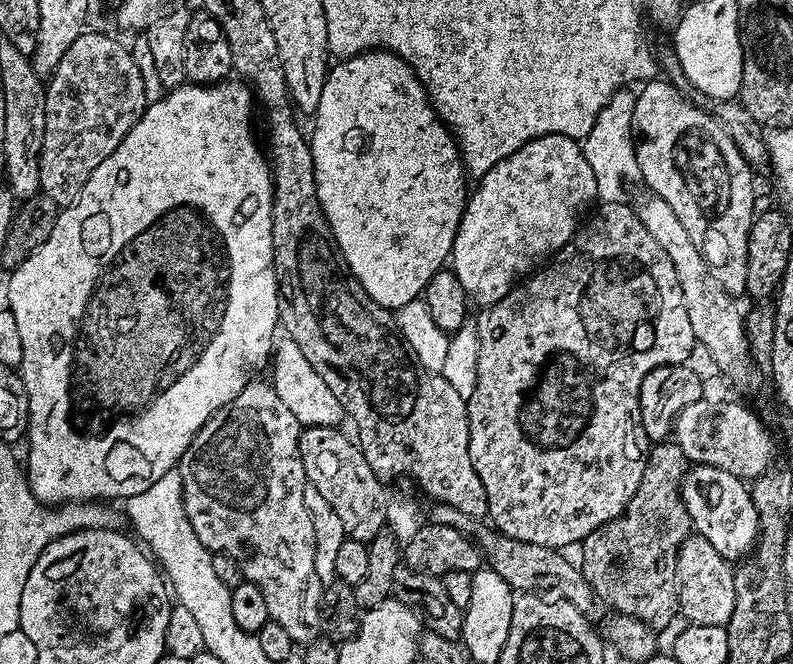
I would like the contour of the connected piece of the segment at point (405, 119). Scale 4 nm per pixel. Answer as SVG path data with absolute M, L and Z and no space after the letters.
M373 50L359 56L341 59L336 62L336 65L333 63L327 69L324 89L321 92L321 100L318 102L314 121L316 121L316 129L313 130L312 136L310 132L310 147L314 158L316 197L320 203L320 209L324 212L326 222L332 227L332 237L336 239L336 245L344 255L344 261L348 263L349 270L358 278L366 294L370 294L370 298L374 298L374 302L378 302L383 308L398 310L411 300L417 299L431 282L432 275L441 271L451 257L452 243L466 203L466 191L464 192L466 169L460 158L460 150L456 147L456 138L436 109L432 107L428 91L416 76L416 71L402 57L383 50Z

